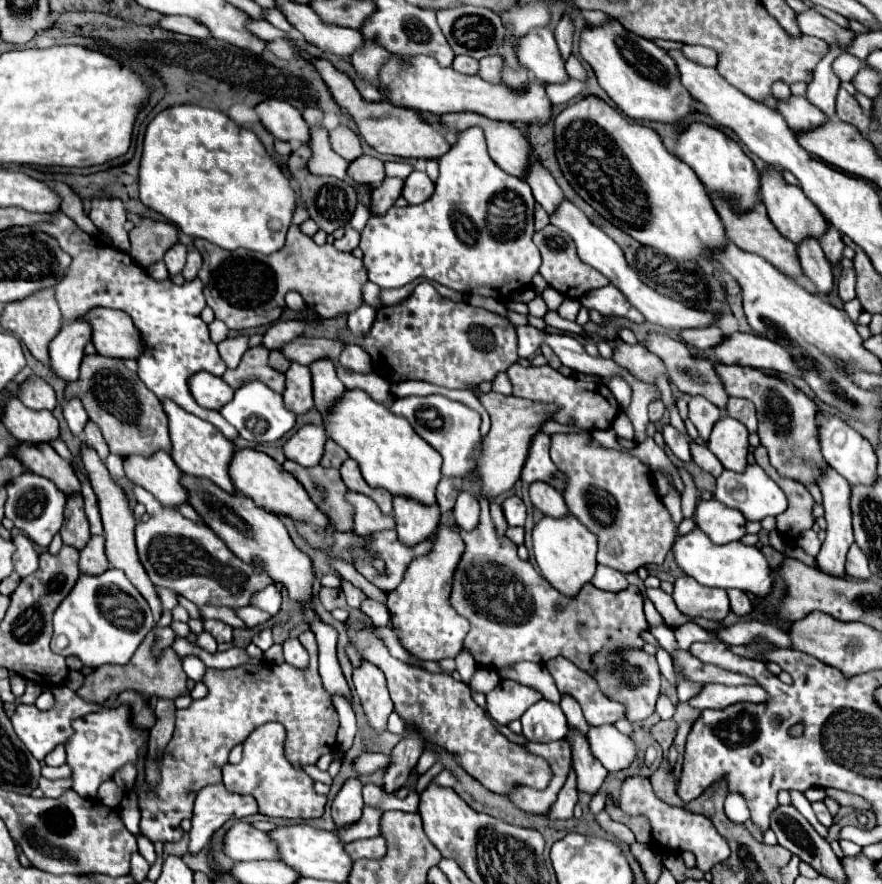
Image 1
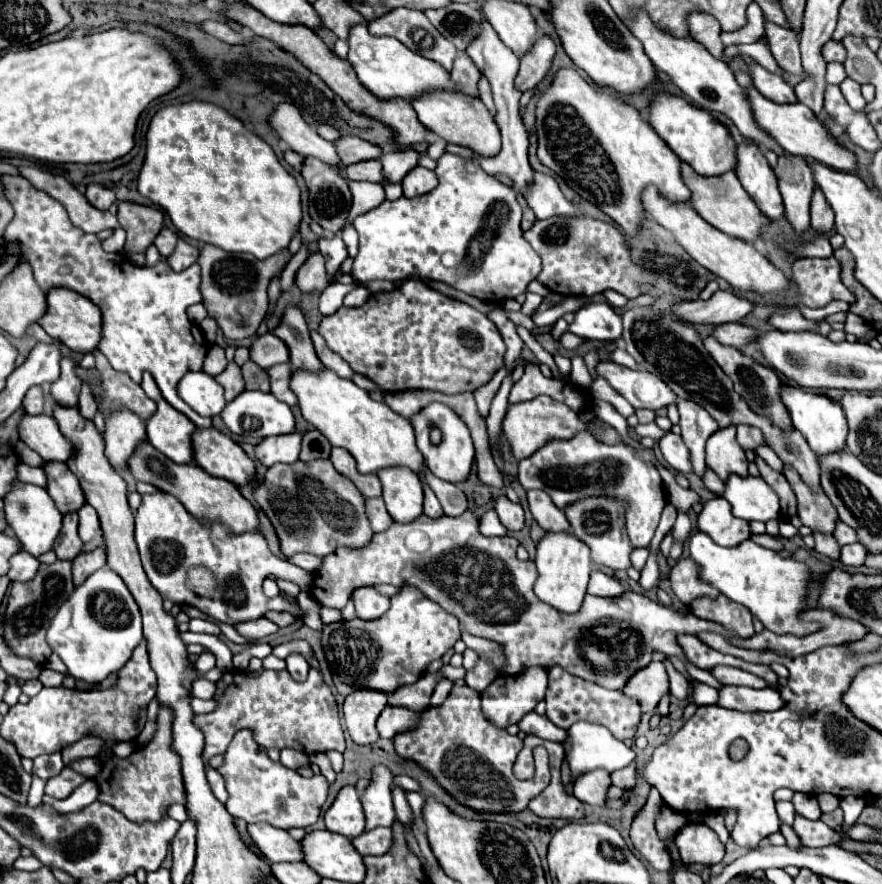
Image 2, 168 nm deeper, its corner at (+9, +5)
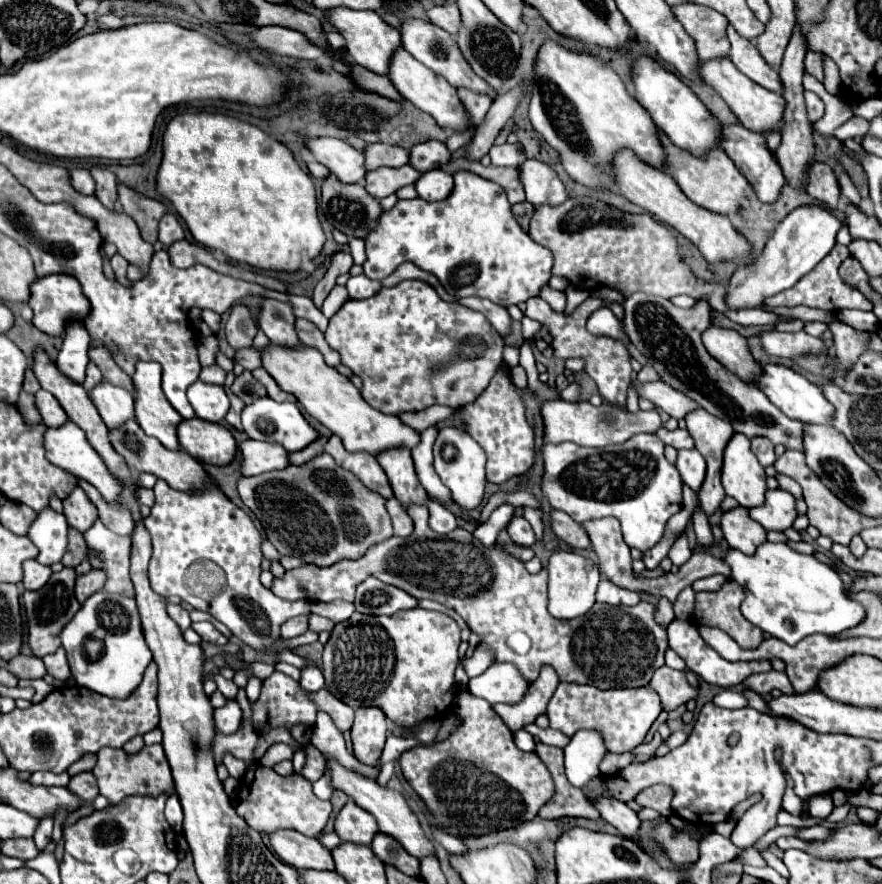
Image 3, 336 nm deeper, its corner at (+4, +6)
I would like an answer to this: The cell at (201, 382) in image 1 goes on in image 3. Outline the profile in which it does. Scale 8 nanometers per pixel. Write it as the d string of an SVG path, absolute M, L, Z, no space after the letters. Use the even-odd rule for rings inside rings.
M196 381L194 385L190 385L188 399L190 399L190 405L194 407L196 415L210 423L222 421L230 409L230 401L228 401L224 387L206 385L202 381Z

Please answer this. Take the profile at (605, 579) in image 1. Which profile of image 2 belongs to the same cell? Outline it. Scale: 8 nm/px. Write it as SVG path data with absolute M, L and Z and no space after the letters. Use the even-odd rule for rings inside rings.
M593 570L587 592L595 596L617 596L617 594L623 594L623 588L615 578L603 574L601 570Z

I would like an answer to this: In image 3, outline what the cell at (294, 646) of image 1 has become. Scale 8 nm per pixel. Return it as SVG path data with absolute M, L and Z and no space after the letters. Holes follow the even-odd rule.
M314 665L302 669L302 681L300 681L302 689L306 691L320 691L324 689L324 677L322 677L322 671Z

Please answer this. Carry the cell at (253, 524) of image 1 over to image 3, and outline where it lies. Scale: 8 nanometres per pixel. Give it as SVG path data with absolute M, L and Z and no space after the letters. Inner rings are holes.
M126 421L124 425L116 427L116 429L110 429L108 431L108 437L110 437L110 443L112 447L124 457L124 461L128 463L130 469L142 473L154 473L158 479L164 479L170 487L178 489L178 491L188 491L188 489L204 489L206 483L212 485L212 479L204 473L202 465L190 457L186 451L170 451L166 449L160 441L156 441L154 437L148 437L138 425L136 421Z

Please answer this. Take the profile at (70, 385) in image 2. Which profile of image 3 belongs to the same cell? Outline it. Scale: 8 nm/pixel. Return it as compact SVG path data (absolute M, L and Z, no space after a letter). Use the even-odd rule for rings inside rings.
M70 321L64 327L64 343L58 353L56 365L66 377L70 377L76 383L84 381L90 343L92 343L92 337L82 325L82 321Z

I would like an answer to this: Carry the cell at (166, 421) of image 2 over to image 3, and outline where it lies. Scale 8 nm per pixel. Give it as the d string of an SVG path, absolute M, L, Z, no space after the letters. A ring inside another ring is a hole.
M138 361L130 377L134 383L134 415L136 423L150 437L156 437L166 449L178 449L176 427L182 417L170 409L160 389L160 365Z

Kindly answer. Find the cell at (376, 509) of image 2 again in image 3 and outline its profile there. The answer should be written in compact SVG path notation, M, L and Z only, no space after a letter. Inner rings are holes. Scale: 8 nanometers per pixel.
M396 497L386 501L386 509L388 509L390 517L392 517L394 535L402 535L402 537L406 537L406 535L410 535L410 533L414 531L414 523L410 521L410 517L408 517L406 509L396 501Z

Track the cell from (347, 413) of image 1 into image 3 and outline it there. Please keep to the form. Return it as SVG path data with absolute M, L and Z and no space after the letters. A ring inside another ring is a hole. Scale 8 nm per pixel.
M268 343L266 347L262 347L262 367L274 377L282 391L292 393L316 421L338 435L348 451L366 451L378 455L380 451L386 451L390 447L406 445L412 449L420 441L420 435L404 425L398 417L384 415L382 411L370 407L348 377L340 375L334 367L328 367L322 361L318 349L304 345L298 349Z

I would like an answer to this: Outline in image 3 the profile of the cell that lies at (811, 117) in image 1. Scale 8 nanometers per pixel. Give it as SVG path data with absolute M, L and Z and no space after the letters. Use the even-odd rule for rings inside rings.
M732 25L726 27L726 35L730 41L730 59L732 63L746 75L750 77L754 83L762 85L768 91L774 93L782 93L782 81L778 77L776 71L772 71L768 67L768 63L764 61L764 57L760 55L760 51L752 45L752 41L740 37Z

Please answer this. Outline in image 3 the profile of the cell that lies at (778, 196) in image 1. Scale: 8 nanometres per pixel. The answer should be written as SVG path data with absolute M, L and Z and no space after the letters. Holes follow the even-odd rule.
M740 123L738 125L722 125L720 133L722 133L720 147L734 161L734 165L746 177L746 181L754 187L758 199L764 201L764 203L774 203L780 197L780 191L782 191L786 179L782 175L782 169L778 165L774 153L766 145L766 137L762 133L756 133L756 131L742 127Z

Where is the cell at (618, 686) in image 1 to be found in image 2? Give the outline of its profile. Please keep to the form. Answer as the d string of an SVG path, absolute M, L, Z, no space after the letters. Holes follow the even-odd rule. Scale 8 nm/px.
M651 662L641 668L627 680L621 692L629 698L639 700L643 712L653 712L659 704L659 698L669 690L669 678L665 674L665 666L661 662Z

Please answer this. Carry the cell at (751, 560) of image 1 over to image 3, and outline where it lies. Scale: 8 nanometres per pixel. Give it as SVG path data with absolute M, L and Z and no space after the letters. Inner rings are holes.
M766 541L754 555L732 549L726 553L724 561L732 569L732 579L738 581L746 593L742 615L788 645L796 645L800 639L814 633L838 635L866 619L866 609L848 597L840 575L832 567L818 561L814 555L794 551L786 543Z

